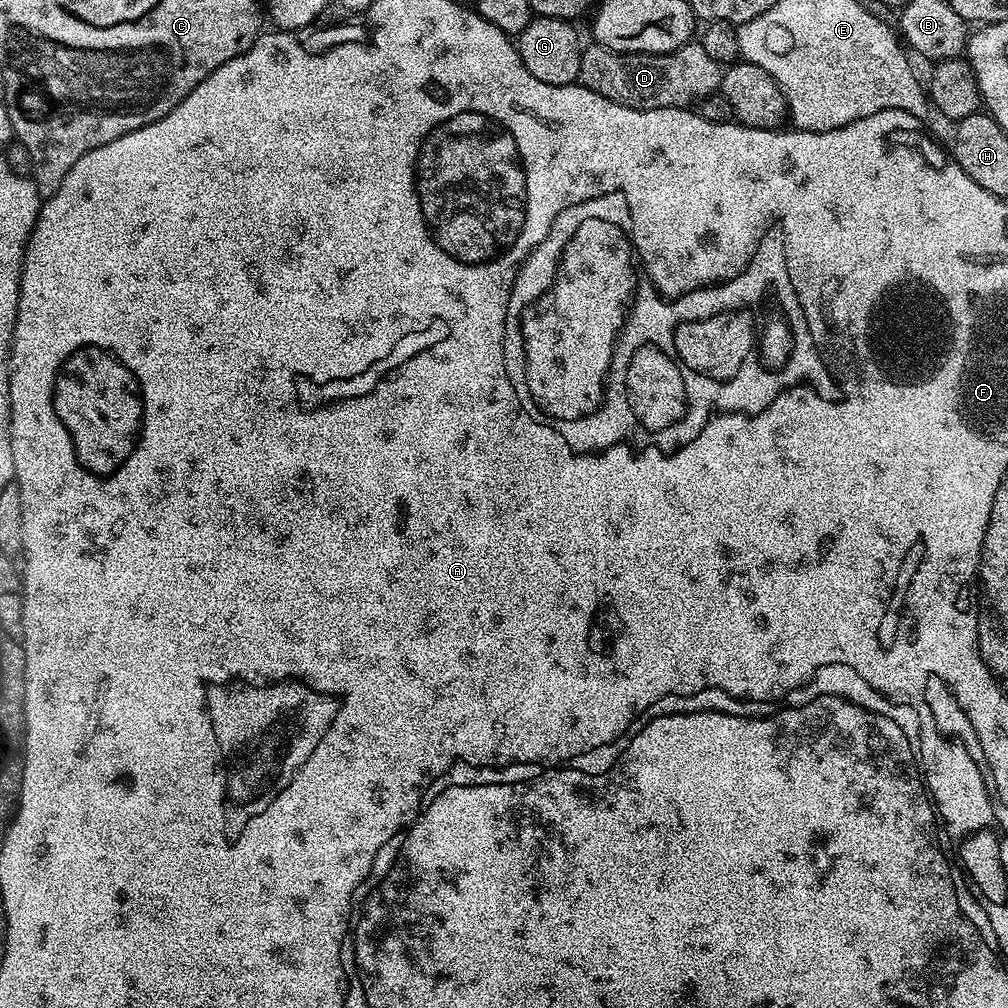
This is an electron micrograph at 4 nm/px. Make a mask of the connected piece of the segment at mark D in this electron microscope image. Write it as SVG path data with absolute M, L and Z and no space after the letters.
M689 42L673 52L615 52L603 44L589 43L580 54L579 83L584 87L638 110L691 109L719 89L725 69L699 42Z

